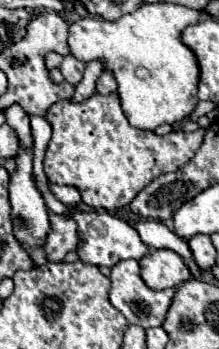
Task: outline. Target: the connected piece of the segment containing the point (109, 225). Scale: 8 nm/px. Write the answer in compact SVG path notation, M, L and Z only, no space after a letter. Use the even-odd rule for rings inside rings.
M32 115L30 117L30 125L32 125L32 133L34 133L34 143L36 143L36 159L34 159L34 179L36 179L36 185L40 187L48 207L52 209L52 213L56 215L64 215L64 217L70 217L78 223L78 235L80 235L80 243L78 243L78 257L82 263L90 263L90 265L96 265L96 267L114 267L118 261L122 259L142 259L148 249L146 245L142 243L138 231L134 227L130 227L126 221L122 219L116 219L108 213L96 213L96 211L70 211L68 207L64 207L50 191L48 191L48 179L44 175L44 169L42 169L42 159L44 159L44 147L48 145L48 139L50 139L50 133L52 129L48 127L48 121L44 117L38 117L38 115Z

